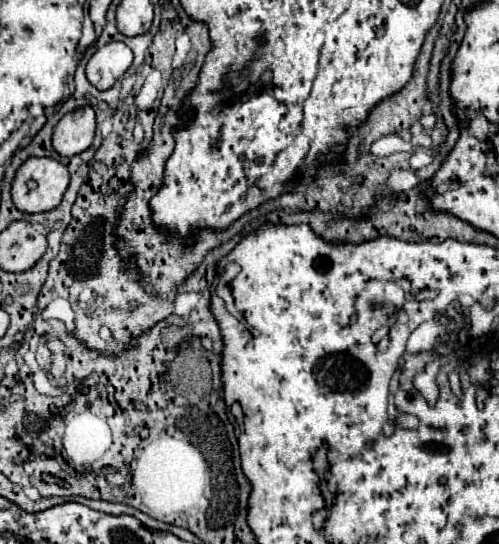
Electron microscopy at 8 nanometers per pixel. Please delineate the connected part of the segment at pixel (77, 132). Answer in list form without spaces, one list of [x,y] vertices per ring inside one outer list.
[[[81,107],[67,113],[53,129],[53,147],[59,155],[73,157],[85,151],[95,137],[95,111]]]

